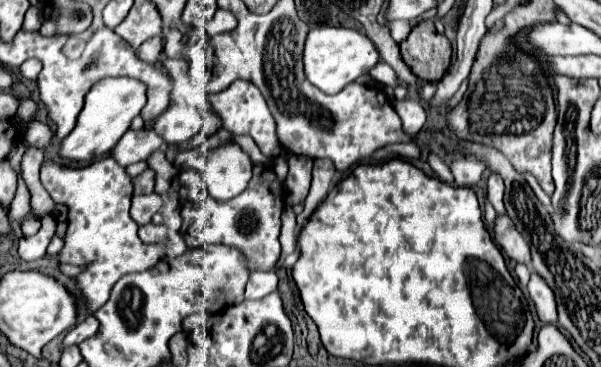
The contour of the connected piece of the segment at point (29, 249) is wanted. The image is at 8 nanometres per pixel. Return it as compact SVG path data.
M42 222L42 228L40 228L40 232L36 236L20 238L20 248L18 248L20 258L24 258L24 260L38 260L38 258L42 258L46 254L46 248L50 244L52 234L54 234L52 230L56 232L56 224L54 224L54 228L46 230L44 222Z

